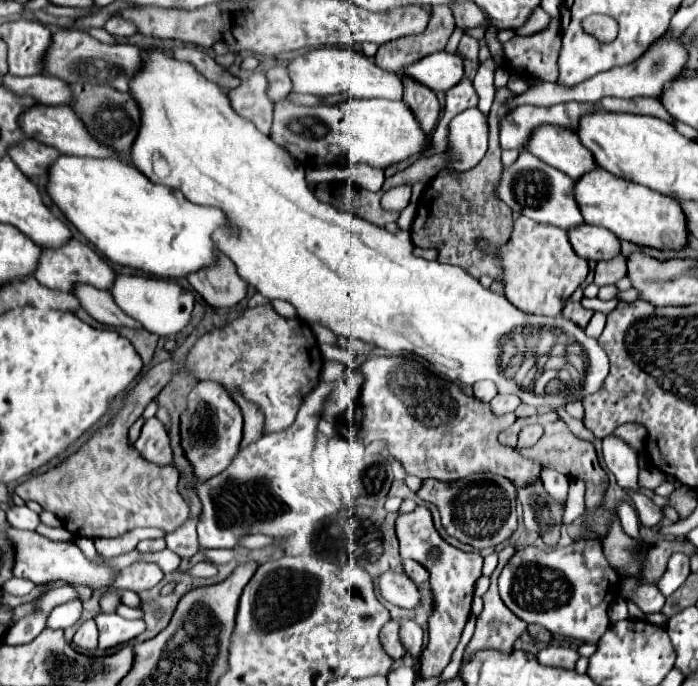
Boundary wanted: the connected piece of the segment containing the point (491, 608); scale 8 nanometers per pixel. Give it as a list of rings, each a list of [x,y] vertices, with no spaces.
[[[504,547],[500,553],[500,561],[498,567],[494,569],[494,573],[490,575],[490,589],[486,591],[486,595],[482,597],[484,601],[484,609],[478,615],[476,621],[476,631],[466,647],[464,659],[474,653],[474,651],[482,651],[482,649],[498,649],[504,653],[510,653],[514,649],[514,641],[520,637],[520,633],[526,629],[526,623],[520,621],[500,599],[498,595],[498,575],[502,571],[502,567],[508,563],[508,559],[514,555],[512,547]]]

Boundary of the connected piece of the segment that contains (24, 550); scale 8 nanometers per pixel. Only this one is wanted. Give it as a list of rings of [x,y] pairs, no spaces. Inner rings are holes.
[[[6,529],[4,531],[8,541],[12,541],[12,547],[16,549],[16,565],[14,565],[14,575],[16,577],[26,577],[34,581],[36,585],[46,585],[50,581],[70,581],[78,585],[88,585],[92,589],[104,589],[116,575],[114,569],[96,565],[84,557],[78,545],[70,541],[52,541],[36,531],[22,531],[22,529]]]

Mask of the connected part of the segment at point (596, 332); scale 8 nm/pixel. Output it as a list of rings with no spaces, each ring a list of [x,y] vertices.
[[[594,313],[594,317],[590,319],[588,327],[586,327],[586,333],[588,337],[600,337],[602,331],[604,331],[604,325],[606,325],[606,315],[604,313]]]

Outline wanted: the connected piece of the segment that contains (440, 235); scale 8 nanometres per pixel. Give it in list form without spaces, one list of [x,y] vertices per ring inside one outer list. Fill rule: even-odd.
[[[506,87],[496,91],[496,99],[492,105],[492,111],[488,115],[490,131],[488,131],[488,151],[482,157],[482,161],[466,173],[440,173],[436,175],[428,185],[426,191],[422,193],[418,201],[418,211],[416,219],[412,223],[412,241],[418,247],[424,249],[436,249],[438,251],[438,261],[462,267],[468,275],[480,279],[482,275],[492,277],[494,281],[502,279],[502,267],[496,261],[496,257],[490,257],[488,253],[480,253],[476,247],[478,237],[488,239],[494,247],[504,245],[510,239],[512,233],[512,211],[508,205],[498,201],[494,197],[494,187],[498,185],[500,171],[503,169],[500,161],[500,143],[498,143],[498,125],[500,117],[508,113],[504,107],[504,99],[514,97]]]

